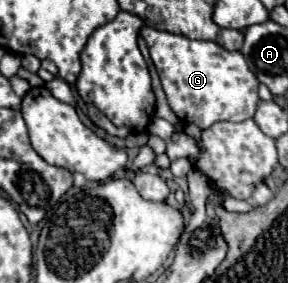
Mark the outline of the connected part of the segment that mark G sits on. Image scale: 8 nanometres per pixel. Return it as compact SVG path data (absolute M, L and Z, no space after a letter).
M149 26L141 28L141 36L149 46L169 106L183 124L193 122L203 130L219 120L241 122L253 118L259 104L259 80L249 70L241 52L229 52L215 42L189 40Z

